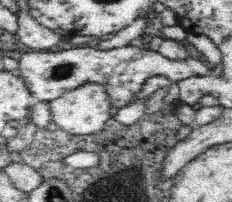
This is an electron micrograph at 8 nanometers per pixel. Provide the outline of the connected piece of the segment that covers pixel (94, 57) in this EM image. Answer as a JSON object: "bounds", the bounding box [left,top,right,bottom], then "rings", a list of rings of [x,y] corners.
{"bounds":[17,45,214,111],"rings":[[[126,45],[114,49],[101,50],[95,47],[79,46],[58,52],[39,52],[31,50],[23,53],[18,60],[17,74],[24,80],[30,95],[38,101],[54,101],[83,83],[99,83],[109,93],[114,111],[130,104],[140,96],[149,77],[163,76],[172,81],[187,77],[206,77],[214,73],[204,62],[192,57],[183,60],[169,60],[159,51]]]}

